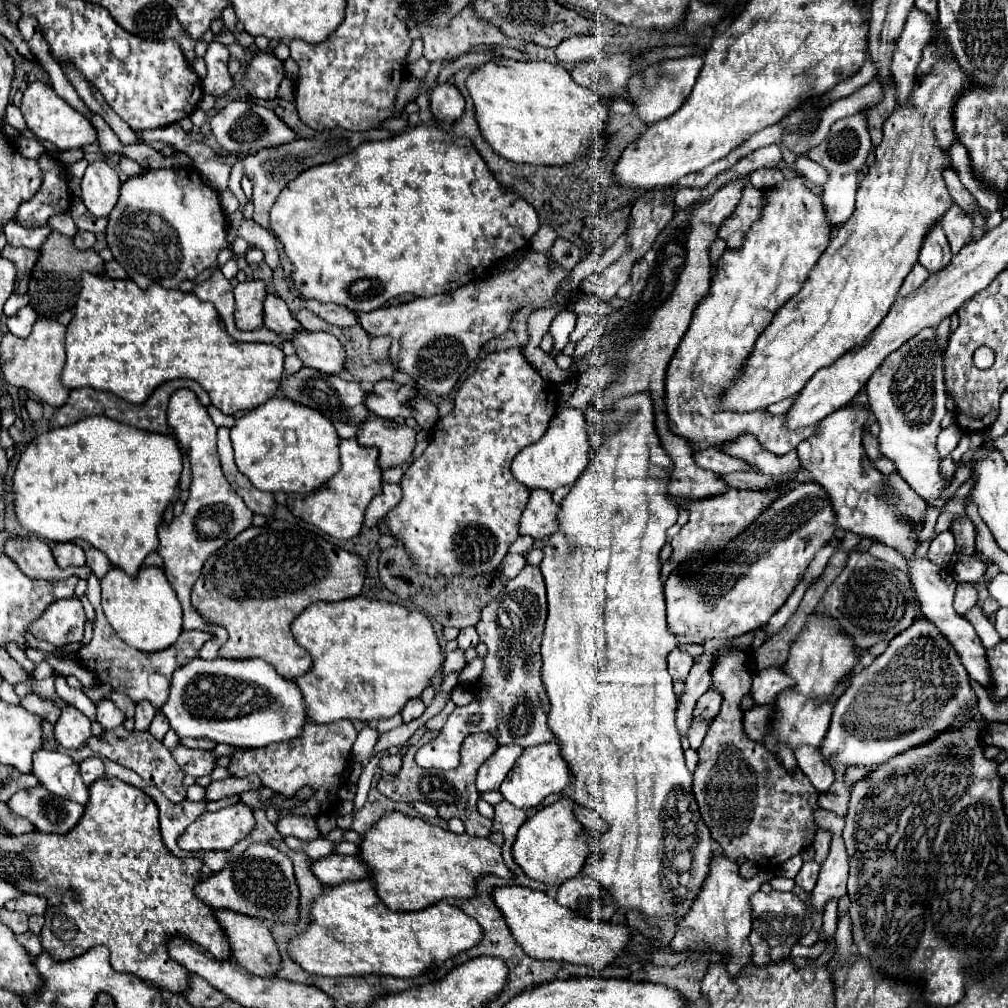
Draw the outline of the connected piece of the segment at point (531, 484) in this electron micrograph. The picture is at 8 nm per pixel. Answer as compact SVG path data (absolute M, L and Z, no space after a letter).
M572 377L568 383L564 383L560 387L562 397L558 403L558 411L550 421L548 431L536 443L524 447L512 461L512 475L520 483L524 483L528 489L554 491L562 485L574 485L576 477L580 477L580 473L584 471L584 467L590 461L590 455L588 455L590 441L588 441L588 433L586 433L584 413L580 409L568 407L568 397L574 393L576 385L578 385L578 377Z

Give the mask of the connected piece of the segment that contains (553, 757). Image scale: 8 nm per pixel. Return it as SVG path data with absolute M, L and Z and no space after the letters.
M552 741L552 743L542 743L536 747L524 749L518 763L504 779L500 793L512 805L516 805L520 809L532 809L532 807L540 805L542 799L548 797L550 793L562 793L570 783L572 783L572 773L568 773L568 765L564 765L564 759L560 757L558 741Z

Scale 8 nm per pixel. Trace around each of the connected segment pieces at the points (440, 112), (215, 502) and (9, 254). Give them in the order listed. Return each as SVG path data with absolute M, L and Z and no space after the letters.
M446 81L446 83L438 83L430 91L430 105L436 119L456 121L464 111L464 97L454 83Z
M180 389L170 397L168 425L174 431L174 437L182 443L184 451L190 455L192 485L190 485L190 495L188 495L182 515L174 517L170 525L166 525L166 523L160 525L158 553L164 559L166 577L182 603L184 629L200 629L200 631L208 631L214 635L212 645L203 645L198 657L216 659L220 647L228 639L228 633L226 633L226 629L208 625L202 617L196 617L196 611L192 609L192 603L190 603L190 589L196 583L196 579L200 577L204 561L212 553L216 553L222 545L226 545L232 537L236 537L238 533L242 533L244 529L248 529L252 525L252 511L244 505L244 501L240 501L240 495L228 485L228 481L220 469L220 459L218 459L218 451L216 451L218 427L212 423L206 407L198 401L194 391Z
M4 247L2 255L16 265L16 293L26 293L30 273L40 257L40 249L24 249L24 247Z

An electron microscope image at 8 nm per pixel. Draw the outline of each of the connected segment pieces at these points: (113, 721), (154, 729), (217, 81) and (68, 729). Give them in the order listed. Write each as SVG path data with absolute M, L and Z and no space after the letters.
M100 699L96 709L98 709L98 721L100 721L100 725L104 729L116 729L116 727L120 727L126 721L124 713L108 699Z
M156 711L156 717L154 717L154 721L152 721L152 725L150 725L150 733L156 737L156 739L164 739L164 735L168 733L168 729L170 729L170 725L168 725L168 719L164 717L164 713L162 711Z
M212 41L208 45L208 51L204 55L204 61L208 65L208 75L204 79L204 93L214 97L224 97L232 87L234 79L228 73L228 49L222 43Z
M68 705L62 709L62 715L54 725L54 737L66 749L80 749L92 737L90 719L76 707Z

